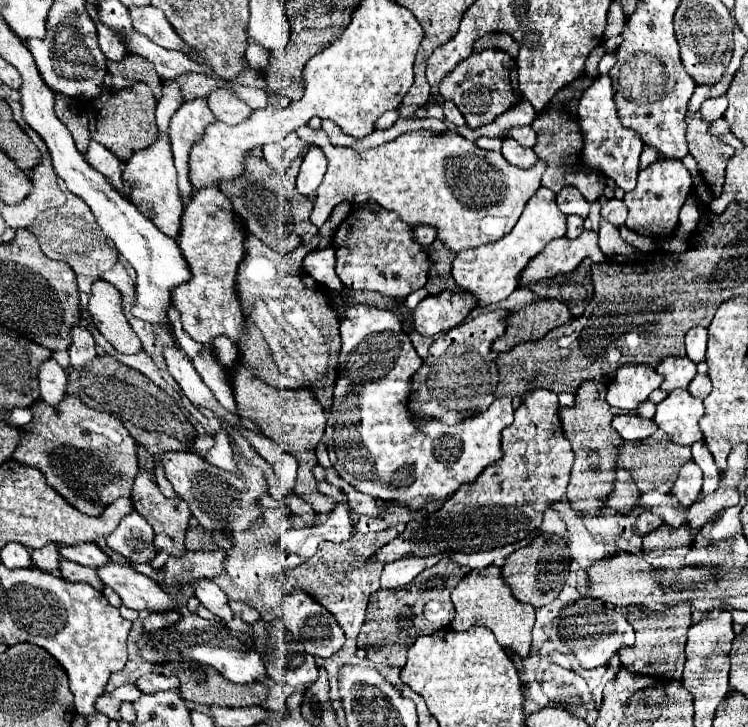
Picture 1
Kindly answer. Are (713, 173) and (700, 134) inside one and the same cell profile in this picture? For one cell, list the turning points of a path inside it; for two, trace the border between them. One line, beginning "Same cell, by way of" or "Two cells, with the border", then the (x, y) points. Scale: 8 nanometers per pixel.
Same cell, by way of (706, 154)

